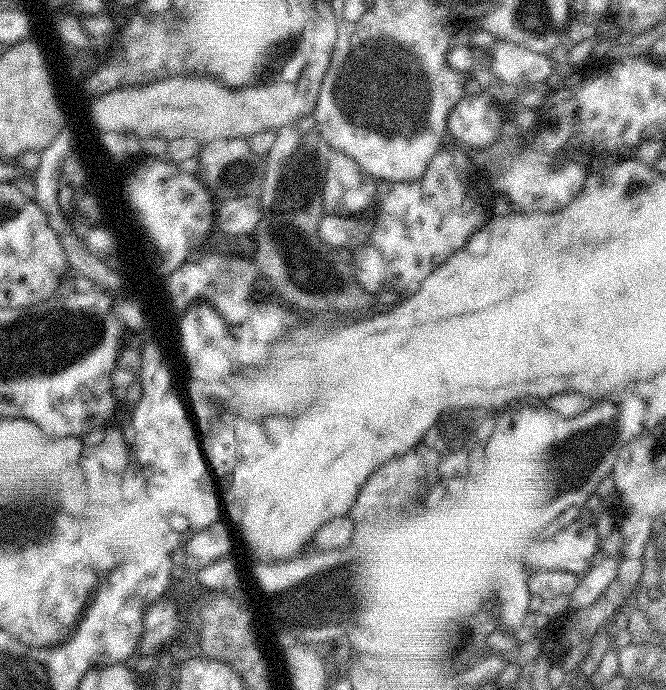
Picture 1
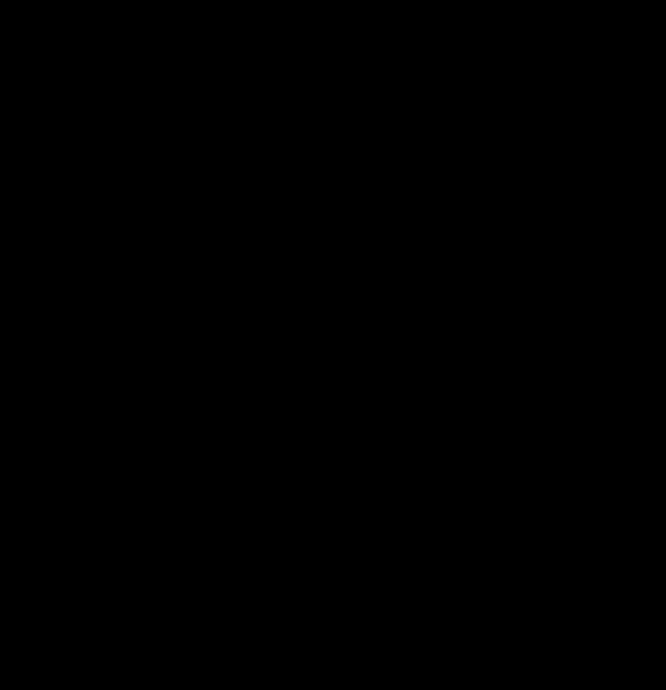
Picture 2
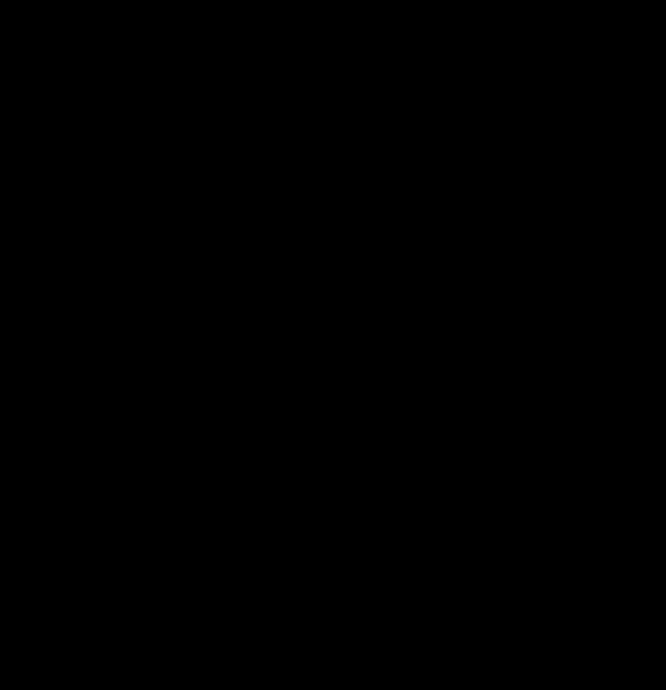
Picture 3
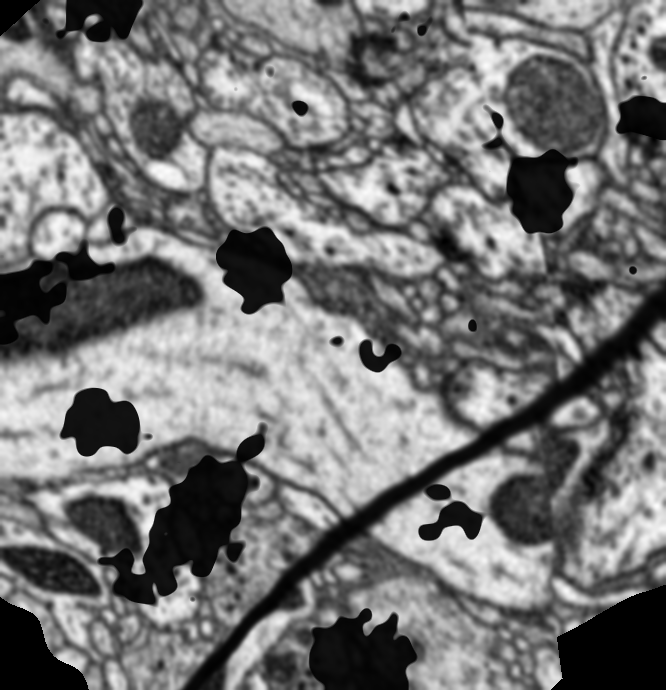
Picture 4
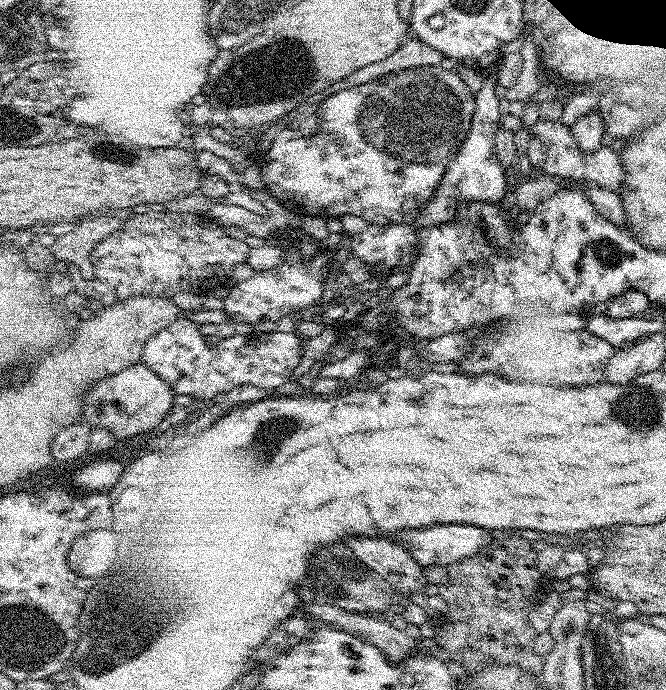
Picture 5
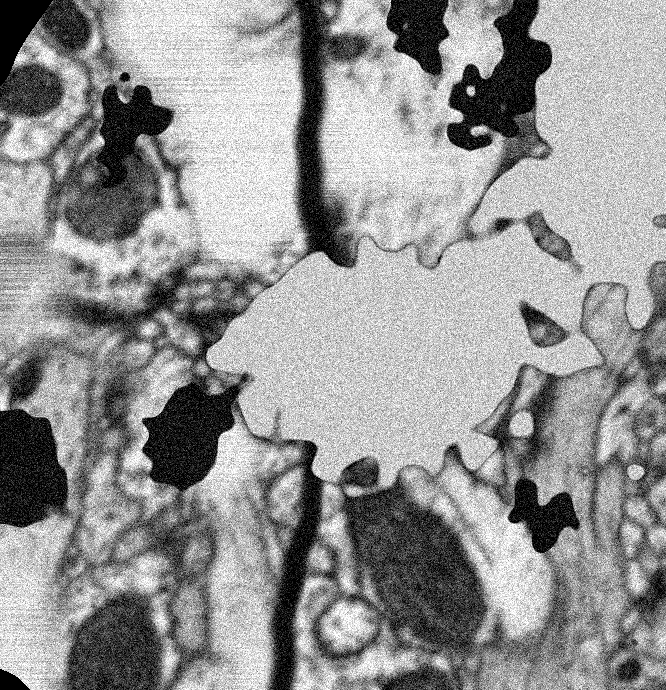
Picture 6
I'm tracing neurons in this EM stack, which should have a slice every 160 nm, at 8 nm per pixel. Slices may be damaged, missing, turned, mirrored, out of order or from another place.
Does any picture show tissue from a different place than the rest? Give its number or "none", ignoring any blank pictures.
none

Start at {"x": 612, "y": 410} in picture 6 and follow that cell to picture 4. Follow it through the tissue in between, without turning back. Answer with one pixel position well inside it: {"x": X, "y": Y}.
{"x": 66, "y": 581}

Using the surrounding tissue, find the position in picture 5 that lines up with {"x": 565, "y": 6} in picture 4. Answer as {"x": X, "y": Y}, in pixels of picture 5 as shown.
{"x": 354, "y": 43}

